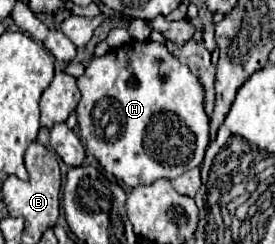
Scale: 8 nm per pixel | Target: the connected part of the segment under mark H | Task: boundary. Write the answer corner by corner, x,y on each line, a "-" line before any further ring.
131,41
103,57
91,59
85,75
77,79
81,101
77,105
79,133
99,165
127,187
153,185
157,179
175,179
203,163
209,145
209,117
205,113
205,89
191,69
179,63
163,43

